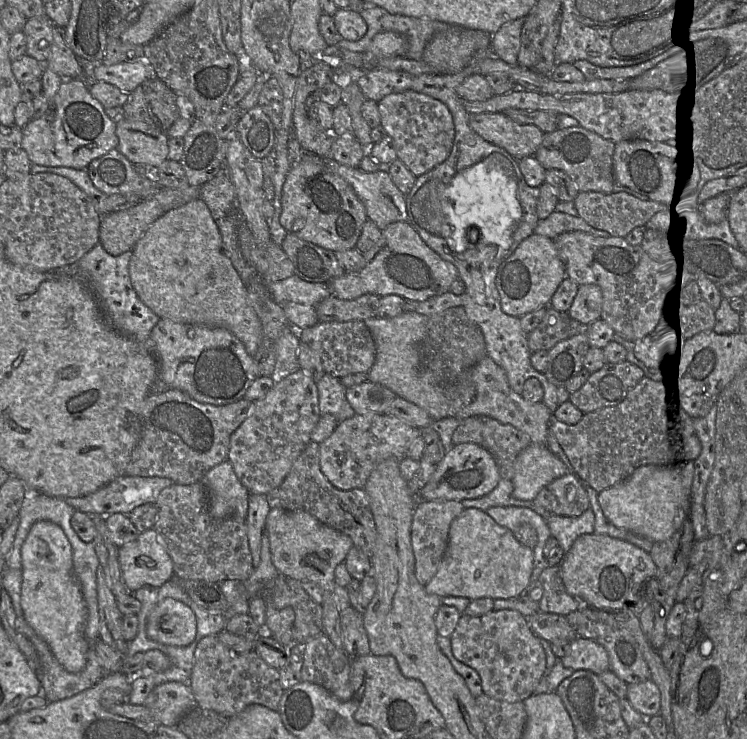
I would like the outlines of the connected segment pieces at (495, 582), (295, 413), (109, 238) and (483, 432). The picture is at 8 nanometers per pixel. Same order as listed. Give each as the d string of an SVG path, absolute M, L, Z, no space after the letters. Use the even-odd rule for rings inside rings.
M469 508L452 521L439 569L424 587L427 593L441 598L517 598L531 583L533 561L533 549L521 544L512 530L497 524L485 511Z
M301 368L290 374L275 378L274 385L265 396L252 402L251 413L230 436L227 456L227 460L232 464L238 479L250 494L267 495L283 482L294 461L312 440L311 433L320 417L316 383Z
M182 186L180 188L163 188L151 197L140 201L136 205L116 212L110 212L101 217L99 228L99 242L112 255L119 255L132 250L139 238L159 217L166 212L178 208L192 200L199 198L199 187Z
M471 416L463 419L452 436L453 445L474 443L487 450L495 459L502 479L512 480L514 465L519 453L530 443L530 437L509 424L502 424L488 416Z

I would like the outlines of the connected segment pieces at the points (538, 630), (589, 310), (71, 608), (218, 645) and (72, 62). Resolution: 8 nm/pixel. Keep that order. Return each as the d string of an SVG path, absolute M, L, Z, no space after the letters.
M537 612L526 617L532 631L551 643L555 641L572 641L577 637L576 630L569 624L566 616Z
M594 284L579 285L577 294L568 310L571 319L586 326L601 318L601 310L601 288Z
M50 521L35 522L21 546L20 555L20 604L27 623L48 644L66 671L80 672L86 665L91 646L85 637L87 607L73 570L72 549L64 531Z
M217 635L205 636L198 642L190 688L198 706L226 717L232 717L252 704L263 705L277 711L284 692L280 683L279 669L269 666L254 649L237 653L224 645Z
M56 25L53 28L53 43L47 63L48 68L59 76L80 78L81 67L76 60L76 55L66 45L63 29Z

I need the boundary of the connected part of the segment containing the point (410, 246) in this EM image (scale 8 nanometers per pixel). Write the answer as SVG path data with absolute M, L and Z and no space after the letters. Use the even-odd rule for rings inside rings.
M408 222L387 225L373 248L362 254L365 265L360 270L346 272L328 283L332 294L339 299L354 300L365 294L374 294L379 297L398 295L405 300L423 302L450 291L452 284L459 279L457 268L433 251Z

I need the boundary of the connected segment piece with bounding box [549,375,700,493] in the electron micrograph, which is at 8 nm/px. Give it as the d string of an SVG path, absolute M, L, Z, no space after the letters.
M645 375L637 383L637 385L628 392L626 397L619 404L611 407L602 408L594 412L586 413L577 424L565 424L564 422L559 421L556 417L551 415L549 420L549 432L551 432L557 439L565 456L568 458L574 473L598 493L620 482L628 475L630 475L635 468L641 465L694 463L698 459L700 454L698 439L691 428L691 417L689 417L679 406L677 396L674 394L671 385L669 383L653 380Z

